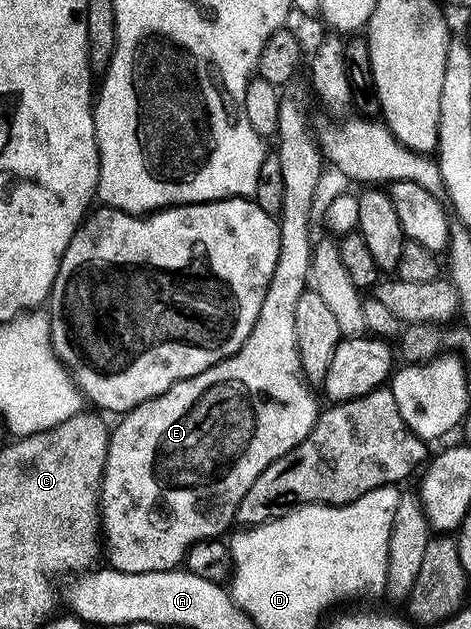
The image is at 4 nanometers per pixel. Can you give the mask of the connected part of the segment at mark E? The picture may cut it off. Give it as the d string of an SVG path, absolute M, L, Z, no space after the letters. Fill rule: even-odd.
M284 95L280 99L276 133L277 139L279 138L277 151L279 161L281 162L281 175L285 177L285 194L283 195L281 210L277 217L279 221L281 248L277 254L277 266L273 270L271 281L265 290L265 298L261 302L261 314L257 314L257 322L253 326L249 338L245 338L242 346L229 358L217 362L209 370L205 370L193 378L185 378L181 382L169 386L169 390L165 390L165 394L154 396L145 402L141 402L132 412L126 413L120 419L123 421L116 428L114 425L110 429L109 435L111 441L107 447L107 465L103 471L103 483L99 493L99 511L101 513L101 540L105 545L105 560L107 556L108 561L106 560L106 563L112 569L119 569L123 572L169 571L171 569L178 569L184 563L187 551L195 543L201 543L202 540L214 540L220 535L218 532L225 531L230 524L233 524L235 512L239 508L241 498L245 498L245 494L249 494L249 486L253 486L253 482L257 482L260 474L273 462L277 462L277 458L289 454L309 435L313 430L315 420L320 414L321 404L315 401L315 396L311 393L313 391L312 385L305 382L304 375L300 371L294 311L297 310L297 302L300 301L303 292L308 291L309 288L309 273L311 271L313 247L310 212L311 207L315 204L315 191L319 188L319 179L323 176L325 157L321 151L321 145L316 133L314 131L311 133L311 124L307 121L307 108L295 96Z

